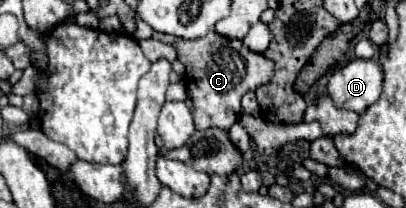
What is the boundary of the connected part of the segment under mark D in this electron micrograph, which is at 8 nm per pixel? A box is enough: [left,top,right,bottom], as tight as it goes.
[327,59,383,113]

